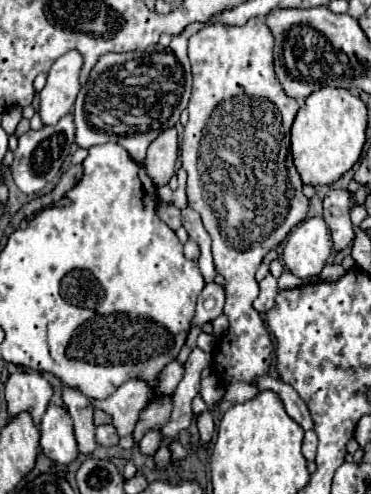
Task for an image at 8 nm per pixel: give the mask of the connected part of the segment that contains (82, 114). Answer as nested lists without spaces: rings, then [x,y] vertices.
[[[200,23],[186,27],[180,37],[172,37],[168,49],[162,49],[164,53],[172,53],[176,63],[146,63],[146,51],[102,55],[92,69],[88,83],[80,89],[74,105],[78,145],[90,149],[94,145],[114,141],[120,143],[134,161],[144,163],[148,145],[162,131],[174,127],[188,105],[192,73],[186,55],[186,41],[202,27],[204,25]]]

